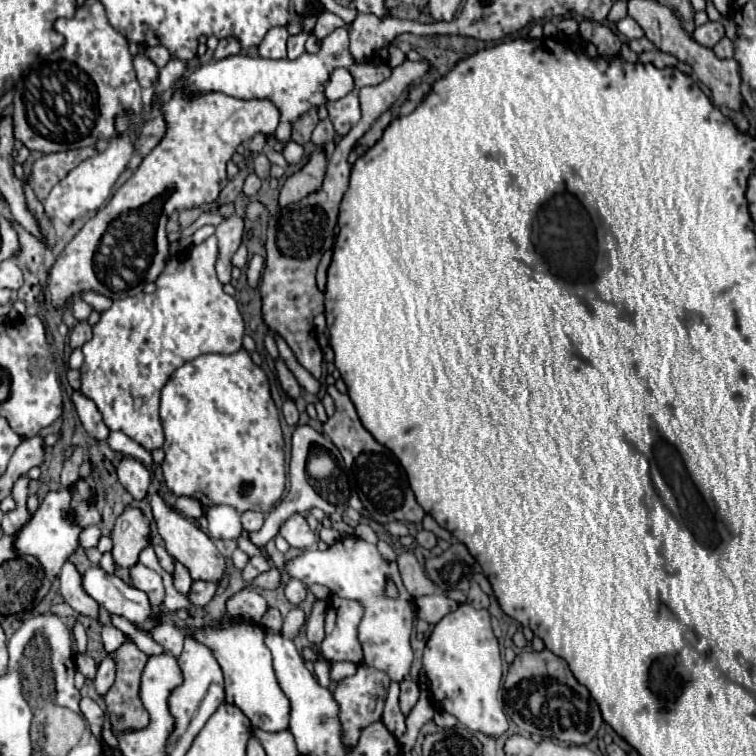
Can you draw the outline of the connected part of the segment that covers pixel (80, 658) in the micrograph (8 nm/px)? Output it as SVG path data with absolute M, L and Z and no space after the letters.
M76 654L76 668L88 678L88 680L94 680L96 678L96 662L92 656L88 654Z

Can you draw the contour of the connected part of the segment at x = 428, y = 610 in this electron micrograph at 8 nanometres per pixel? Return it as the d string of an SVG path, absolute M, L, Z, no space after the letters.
M434 594L434 596L422 596L416 600L416 612L418 618L426 620L428 624L438 624L450 610L454 610L458 604L450 600L444 594Z

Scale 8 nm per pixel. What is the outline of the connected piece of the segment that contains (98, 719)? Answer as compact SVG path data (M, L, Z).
M82 698L80 700L80 710L82 710L82 714L84 714L84 718L86 718L92 734L100 742L100 732L102 732L102 724L104 724L104 712L102 712L102 708L94 700Z

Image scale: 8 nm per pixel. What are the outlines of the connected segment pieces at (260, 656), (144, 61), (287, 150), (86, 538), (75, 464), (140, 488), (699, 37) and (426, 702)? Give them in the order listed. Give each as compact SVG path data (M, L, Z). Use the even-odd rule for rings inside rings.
M236 622L224 628L220 624L208 624L200 630L194 630L194 638L210 646L216 654L216 660L224 672L226 702L238 706L248 716L254 728L280 732L288 728L290 702L276 682L272 670L272 654L264 646L264 634L264 628L254 622Z
M136 54L134 56L134 70L136 70L136 76L138 76L138 82L140 86L144 88L150 88L158 82L158 66L144 54Z
M288 141L283 145L283 155L288 163L296 164L300 161L304 154L304 149L299 144Z
M86 526L86 528L80 532L80 546L82 546L82 548L96 546L96 544L98 544L98 538L100 538L100 528L98 528L98 526Z
M72 446L72 454L70 454L70 458L64 462L64 468L62 468L62 474L60 474L60 484L62 484L62 488L70 490L70 488L74 488L74 484L80 480L78 470L80 470L82 460L84 460L82 448L80 448L80 446Z
M124 458L118 466L118 478L134 500L142 500L146 496L150 486L150 472L142 462L134 458Z
M706 22L704 26L698 26L694 30L694 40L706 48L712 48L714 44L718 44L726 32L724 32L724 24L722 22Z
M424 690L420 694L420 700L416 702L416 706L410 710L410 714L406 716L406 732L404 736L398 740L400 742L400 750L406 754L412 750L416 738L418 738L418 732L424 724L428 724L434 716L434 706L432 706L432 700L430 700L430 692Z

